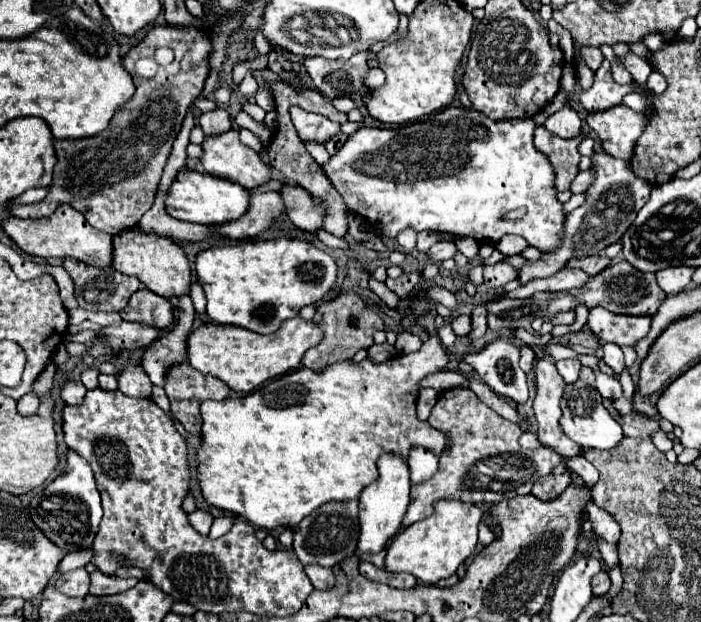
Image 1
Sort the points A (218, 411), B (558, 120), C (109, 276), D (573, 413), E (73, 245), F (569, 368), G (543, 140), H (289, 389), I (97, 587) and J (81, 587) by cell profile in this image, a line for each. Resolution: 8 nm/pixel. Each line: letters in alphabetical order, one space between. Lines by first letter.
A H
B
C
D
E
F
G
I
J

